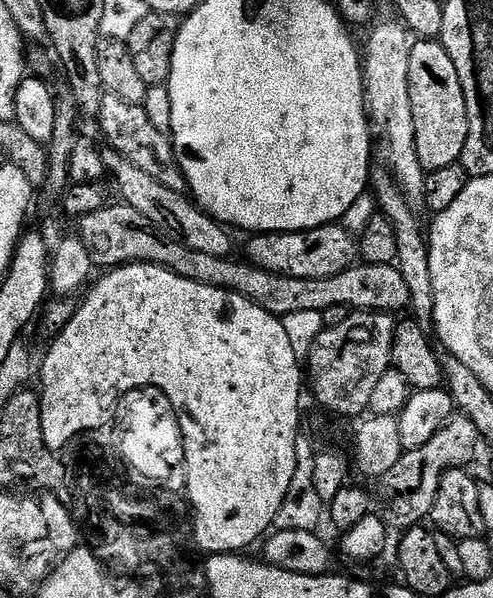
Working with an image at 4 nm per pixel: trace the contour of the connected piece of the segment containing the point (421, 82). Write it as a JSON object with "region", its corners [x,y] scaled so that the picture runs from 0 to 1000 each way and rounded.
{"region":[[[844,69],[838,87],[830,94],[830,167],[838,167],[838,214],[846,214],[846,268],[854,268],[860,286],[872,288],[925,276],[939,263],[939,249],[951,227],[951,187],[943,181],[943,154],[935,147],[935,127],[927,127],[927,114],[921,110],[919,100],[911,100],[911,87],[899,79],[897,69]]]}

